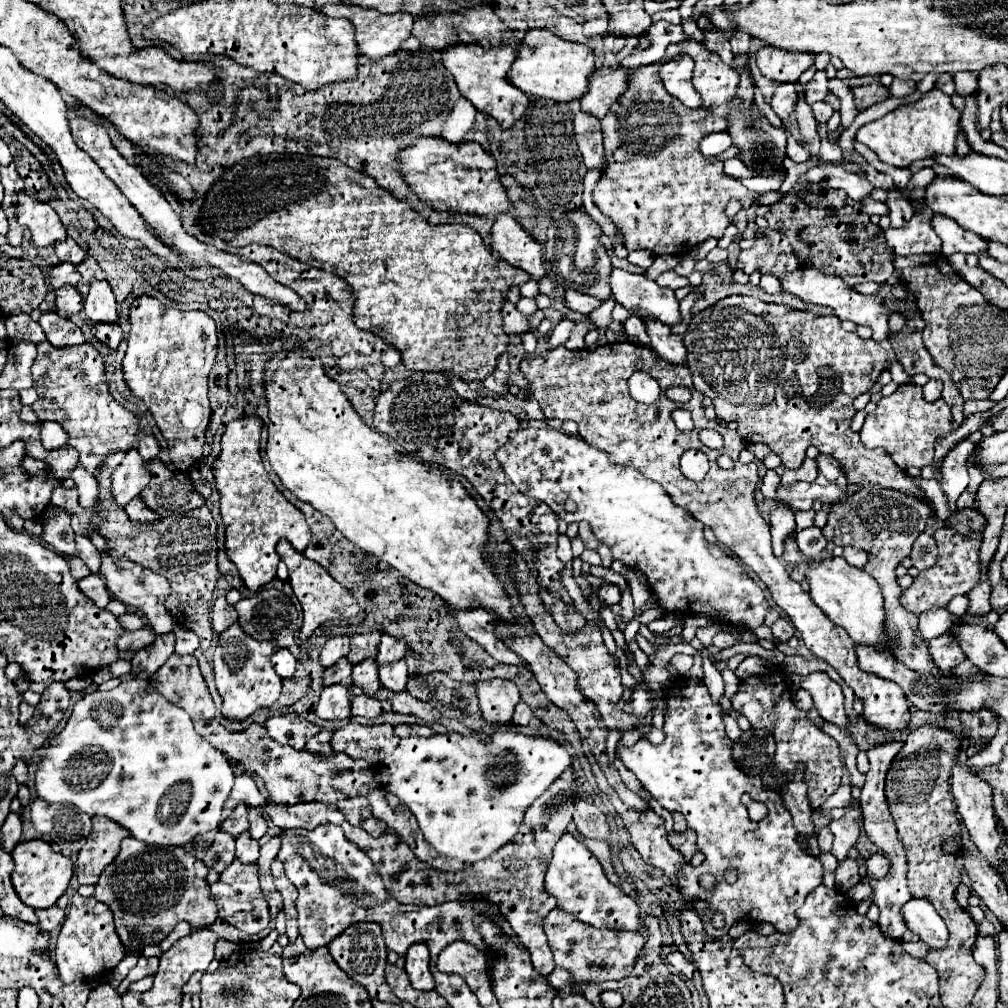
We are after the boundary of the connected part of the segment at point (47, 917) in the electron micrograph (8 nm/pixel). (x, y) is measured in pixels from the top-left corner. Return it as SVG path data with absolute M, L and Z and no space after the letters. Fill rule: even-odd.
M51 906L47 910L35 910L35 912L37 912L37 918L39 918L39 926L45 932L55 930L63 922L63 916L65 916L65 912L61 908L57 908L57 906Z

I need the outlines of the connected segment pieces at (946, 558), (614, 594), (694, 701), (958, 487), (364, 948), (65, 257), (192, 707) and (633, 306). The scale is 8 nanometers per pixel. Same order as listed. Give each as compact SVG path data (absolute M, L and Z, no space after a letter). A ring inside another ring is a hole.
M939 528L935 530L933 538L937 540L937 550L939 550L937 564L919 572L913 584L901 592L901 606L917 616L931 606L947 606L953 596L969 592L979 584L981 575L981 562L979 562L981 534L967 538L967 536L953 534L953 530L949 528Z
M605 582L605 584L601 584L601 588L599 588L597 596L599 596L601 604L611 606L611 604L615 604L615 602L619 602L619 600L621 600L621 590L619 590L619 586Z
M683 678L675 684L669 688L669 708L663 726L665 742L653 746L647 738L641 738L633 746L621 746L619 756L663 808L681 812L687 826L697 832L705 862L697 868L685 866L685 876L681 876L683 898L685 902L689 902L689 896L705 896L709 900L709 912L703 916L703 922L711 936L727 934L737 922L771 922L779 932L791 932L799 926L797 908L823 882L823 866L819 858L805 852L797 842L791 812L779 790L765 788L761 778L743 774L733 762L731 740L721 720L721 706L709 698L707 688L689 684ZM743 792L749 792L753 800L767 806L767 818L761 822L749 820L747 808L741 804ZM727 868L737 868L739 876L735 884L725 882L723 872ZM705 872L717 880L713 890L705 890L699 884L699 876ZM711 914L723 914L725 926L719 930L713 928L709 922Z
M963 440L957 444L949 456L943 460L941 466L941 488L943 494L947 496L947 506L955 508L957 498L969 484L969 472L967 472L967 458L973 452L975 444L969 440Z
M355 922L349 928L345 928L339 936L335 936L329 942L329 950L333 960L337 962L337 966L341 970L345 970L355 982L359 982L361 986L367 988L371 998L379 998L385 1002L399 1002L399 998L389 990L387 982L385 982L385 964L387 964L387 946L383 942L383 934L381 928L375 922Z
M67 236L67 240L63 240L63 242L59 242L59 244L55 246L55 252L57 252L57 256L59 256L61 262L79 264L79 262L85 258L83 248L81 248L71 236Z
M173 654L151 678L151 684L173 704L185 708L193 722L215 718L215 704L195 656Z
M613 268L609 282L615 300L635 316L639 316L639 312L647 312L649 318L667 326L681 324L679 300L671 288L663 288L643 274L631 274L619 268Z

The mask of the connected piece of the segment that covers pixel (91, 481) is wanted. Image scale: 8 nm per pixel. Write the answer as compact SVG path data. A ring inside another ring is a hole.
M77 466L73 472L71 472L71 478L75 480L75 486L79 490L79 504L83 508L97 508L99 506L99 484L95 480L95 476L91 476L89 472L85 472L85 468Z

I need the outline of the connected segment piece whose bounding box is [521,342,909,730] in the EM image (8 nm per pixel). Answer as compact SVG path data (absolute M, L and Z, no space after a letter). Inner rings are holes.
M615 342L605 344L595 350L577 350L571 352L565 346L557 346L547 350L535 358L521 360L521 372L529 380L529 390L533 398L539 402L545 418L559 418L559 420L573 420L579 424L579 436L593 444L595 448L603 450L611 464L627 466L639 470L653 482L659 482L663 490L671 496L671 500L709 526L717 540L725 544L735 556L745 560L747 566L765 582L769 588L775 604L783 608L783 612L793 620L795 628L801 632L801 640L805 646L817 656L829 662L839 676L853 688L855 696L865 702L863 716L869 724L877 724L879 728L887 730L903 730L909 724L909 706L905 700L903 690L893 684L891 680L879 678L859 668L855 656L855 644L849 640L849 634L833 624L821 608L815 606L811 596L789 576L789 570L777 560L771 550L771 534L769 524L759 516L755 504L755 488L757 488L757 466L755 464L741 464L739 452L745 448L745 440L735 430L721 426L715 420L705 416L703 394L693 388L693 374L689 368L677 368L665 360L661 360L649 346L631 344L631 342ZM633 370L649 372L661 386L661 396L653 404L639 404L633 402L627 390L627 378ZM669 386L687 386L691 390L689 402L675 402L667 398ZM673 410L687 410L693 416L693 430L679 430L671 418ZM701 430L715 430L723 436L725 446L719 450L707 448L699 440ZM697 448L707 454L711 468L703 482L687 480L679 470L679 458L685 450ZM721 454L729 454L735 462L733 470L721 470L715 460Z

